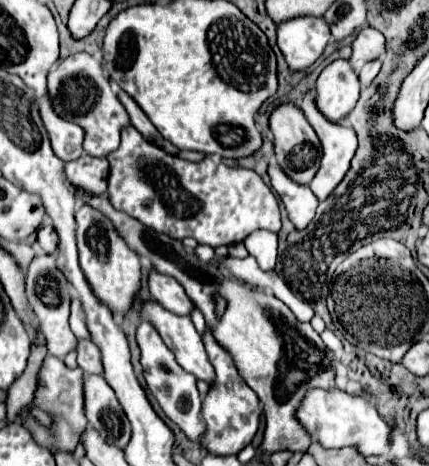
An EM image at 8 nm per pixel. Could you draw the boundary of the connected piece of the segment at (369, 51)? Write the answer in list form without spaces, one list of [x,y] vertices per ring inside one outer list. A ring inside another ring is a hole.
[[[365,27],[359,31],[359,35],[353,41],[353,55],[351,59],[359,61],[371,61],[377,59],[385,49],[385,39],[377,29]]]

